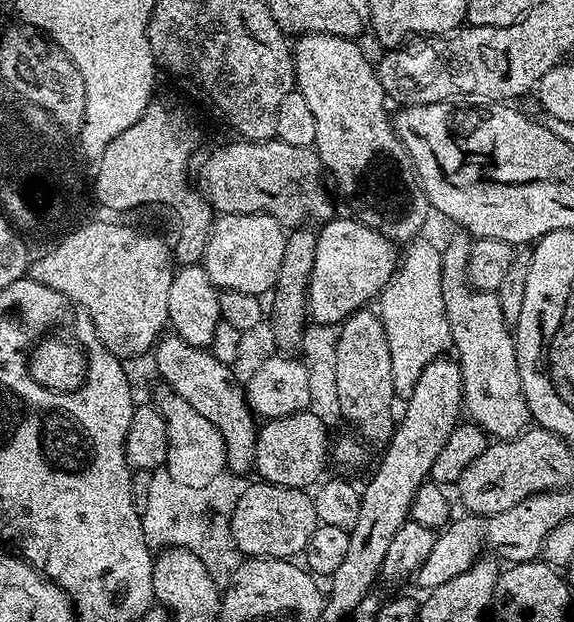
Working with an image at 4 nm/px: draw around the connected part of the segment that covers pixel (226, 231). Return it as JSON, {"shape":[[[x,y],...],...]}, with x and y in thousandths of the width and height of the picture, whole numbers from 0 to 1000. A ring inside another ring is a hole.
{"shape":[[[389,342],[366,365],[366,379],[359,384],[359,402],[348,421],[359,434],[362,449],[369,449],[375,465],[385,468],[422,468],[425,474],[456,477],[476,466],[488,442],[488,423],[495,418],[495,391],[500,370],[465,342]]]}

